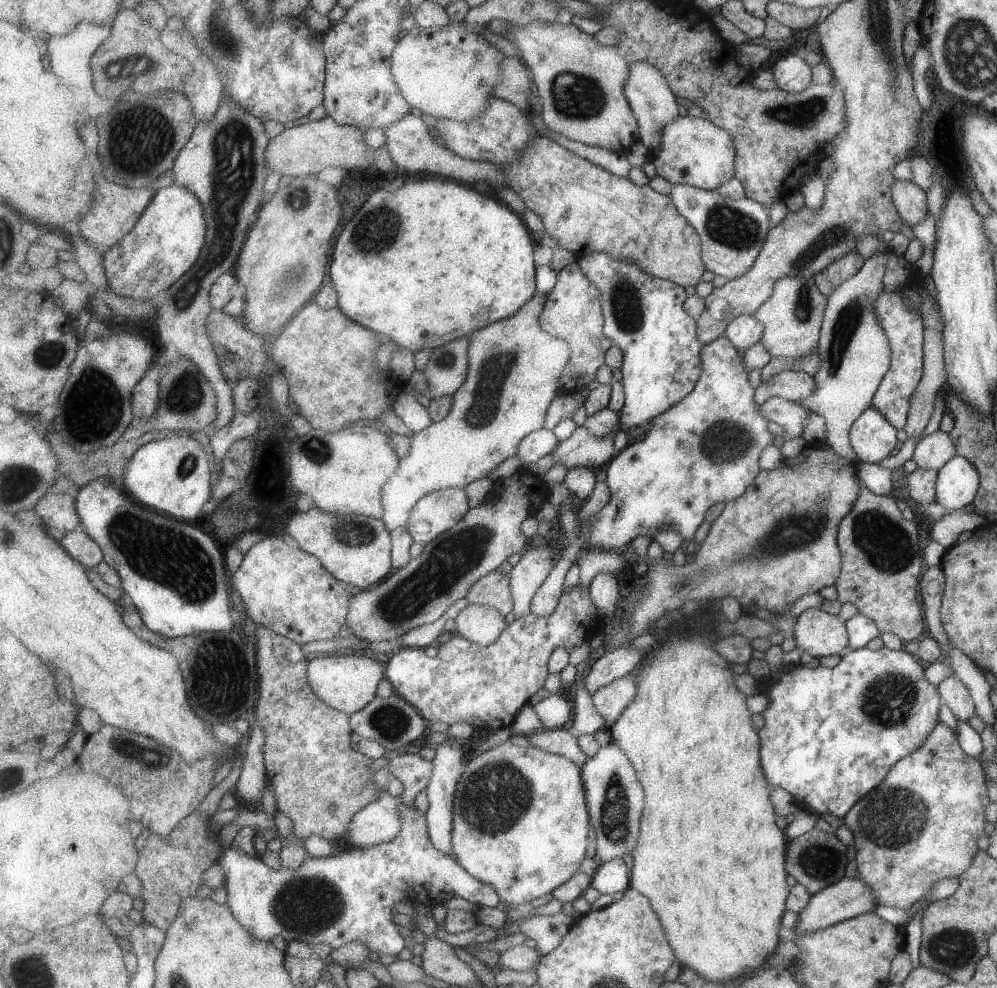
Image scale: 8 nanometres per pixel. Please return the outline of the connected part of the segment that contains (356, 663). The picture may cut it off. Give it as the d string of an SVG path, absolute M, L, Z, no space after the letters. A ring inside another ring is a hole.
M333 652L325 656L317 655L308 661L308 677L317 696L331 708L348 715L359 712L378 695L378 686L386 677L386 671L384 664L378 662L375 655L369 652L351 655Z

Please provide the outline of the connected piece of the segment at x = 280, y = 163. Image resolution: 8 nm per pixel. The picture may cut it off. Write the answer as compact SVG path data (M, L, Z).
M331 116L319 121L309 121L301 126L293 126L269 140L265 152L268 172L279 176L299 179L318 174L325 168L339 167L347 172L352 169L369 168L372 165L371 150L365 144L365 134L361 129L338 124Z

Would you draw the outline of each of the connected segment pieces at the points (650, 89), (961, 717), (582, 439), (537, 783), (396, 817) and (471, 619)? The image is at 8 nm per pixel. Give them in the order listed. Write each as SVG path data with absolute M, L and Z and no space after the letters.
M637 61L630 64L629 78L624 89L637 120L640 122L640 135L642 136L640 140L651 155L653 150L660 149L662 130L679 116L676 94L661 69L649 61Z
M955 675L944 678L936 687L941 702L949 708L957 721L967 721L974 716L976 709L972 695Z
M584 425L564 441L560 441L554 457L562 462L565 468L607 466L615 456L615 438L613 435L598 437Z
M506 741L466 764L465 772L461 775L456 801L454 804L454 829L452 830L453 856L461 863L463 868L469 871L477 880L490 884L498 893L505 904L515 904L521 907L529 907L535 899L552 894L557 888L563 886L572 876L579 872L579 866L587 858L587 846L589 846L589 834L591 834L592 816L588 807L588 798L584 785L582 767L569 757L559 756L530 745L521 747Z
M389 793L362 808L348 828L351 846L369 848L393 840L402 827L401 799Z
M469 604L455 617L458 636L473 642L493 644L505 630L506 617L489 605Z

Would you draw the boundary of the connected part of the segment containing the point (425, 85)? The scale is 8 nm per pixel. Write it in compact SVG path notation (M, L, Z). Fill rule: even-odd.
M453 21L443 28L422 28L415 26L408 31L407 34L399 40L397 48L393 50L393 56L391 56L391 72L393 73L393 78L395 78L397 82L397 86L399 86L399 90L401 90L401 94L403 94L405 100L407 100L413 108L419 109L422 113L432 115L435 118L470 121L479 119L488 108L492 96L495 98L494 88L502 80L502 63L505 59L506 57L501 50L497 50L497 48L495 48L493 44L490 44L489 40L485 40L484 37L476 36L475 32L471 33L471 31L463 25L463 21L459 23Z

